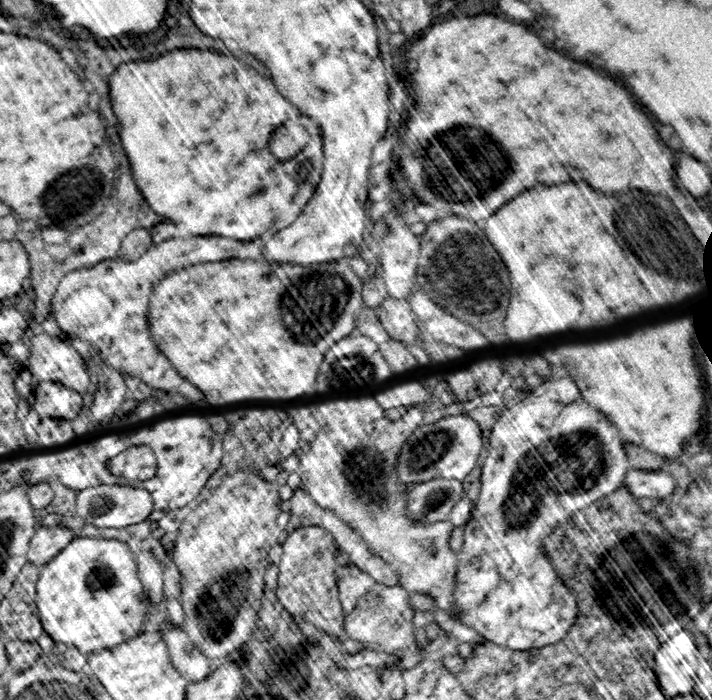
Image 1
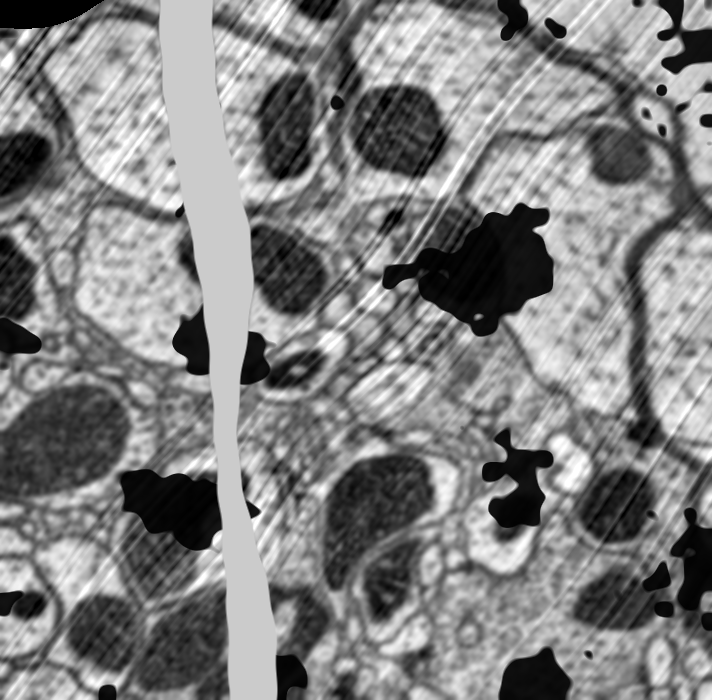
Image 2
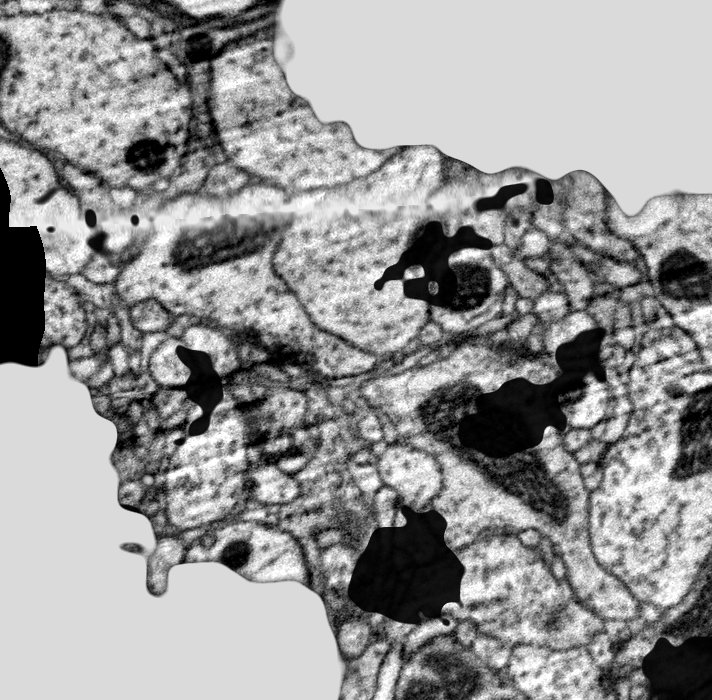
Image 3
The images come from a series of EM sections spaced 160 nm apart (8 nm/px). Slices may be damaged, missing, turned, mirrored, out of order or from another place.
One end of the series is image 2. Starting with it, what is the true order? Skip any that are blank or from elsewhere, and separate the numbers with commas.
2, 1, 3

